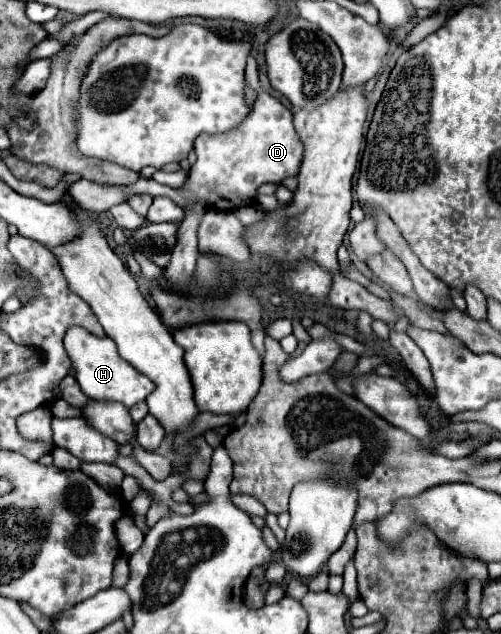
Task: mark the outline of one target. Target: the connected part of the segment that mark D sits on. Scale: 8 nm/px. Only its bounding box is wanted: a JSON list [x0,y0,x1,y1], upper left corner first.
[72,91,304,213]

